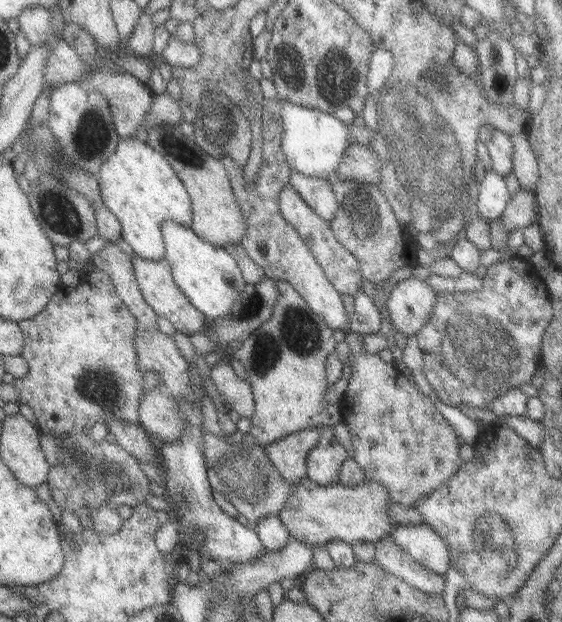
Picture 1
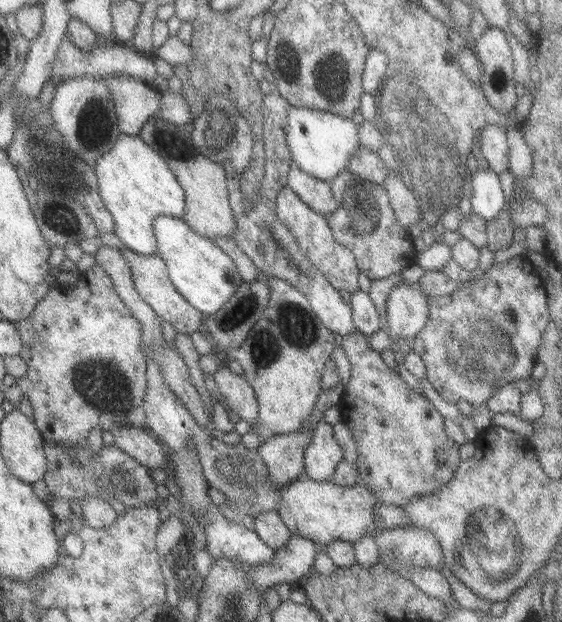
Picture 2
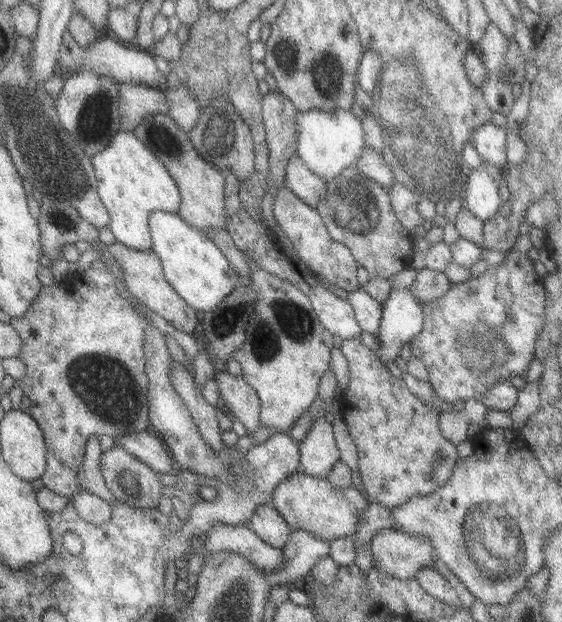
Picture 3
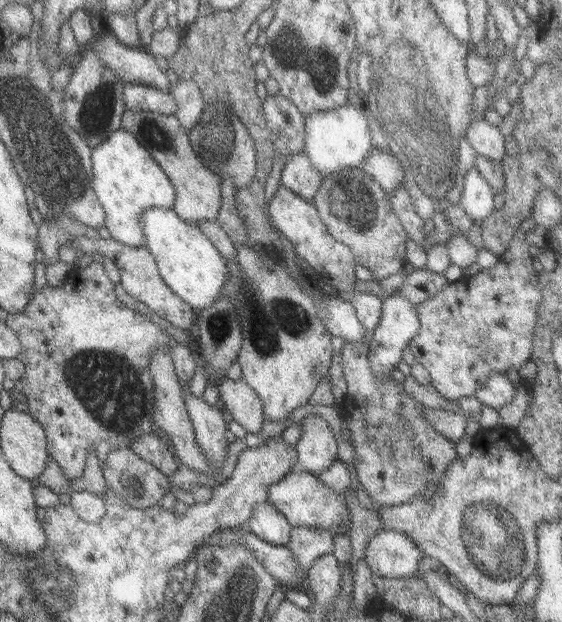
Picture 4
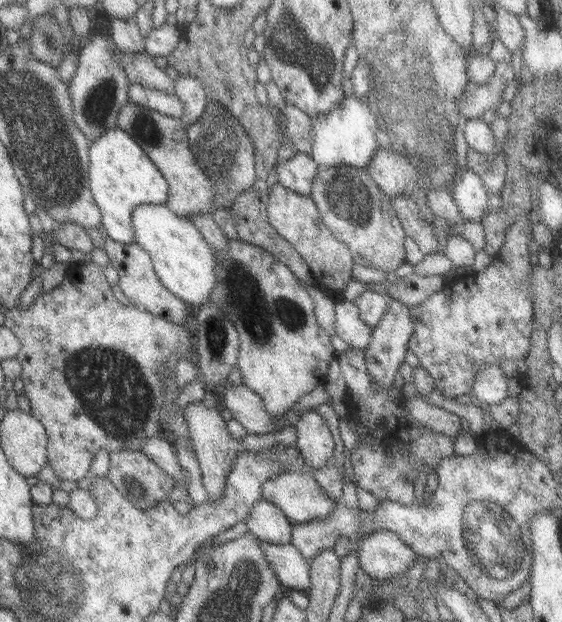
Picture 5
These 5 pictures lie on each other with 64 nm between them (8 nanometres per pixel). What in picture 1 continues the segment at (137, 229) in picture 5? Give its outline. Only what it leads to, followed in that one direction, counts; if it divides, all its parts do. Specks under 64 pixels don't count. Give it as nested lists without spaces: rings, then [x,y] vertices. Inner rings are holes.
[[[175,222],[161,224],[161,236],[165,246],[165,260],[171,268],[175,286],[189,298],[189,304],[197,308],[205,320],[217,320],[231,312],[231,306],[241,298],[243,288],[247,286],[237,262],[223,250],[203,242],[191,228],[185,228]]]

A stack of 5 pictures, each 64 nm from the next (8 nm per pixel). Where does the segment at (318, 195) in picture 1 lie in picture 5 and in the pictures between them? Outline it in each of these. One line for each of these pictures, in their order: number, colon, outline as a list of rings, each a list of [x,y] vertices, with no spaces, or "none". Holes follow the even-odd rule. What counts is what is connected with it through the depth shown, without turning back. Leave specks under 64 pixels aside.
2: [[[293,162],[287,176],[287,188],[293,190],[293,194],[297,194],[301,202],[305,202],[319,216],[329,216],[337,210],[337,202],[331,194],[329,184],[301,172]]]
3: [[[291,156],[285,168],[285,188],[289,188],[301,202],[317,210],[321,200],[327,198],[327,182],[311,174],[299,156]]]
4: [[[293,154],[285,160],[281,170],[281,186],[303,198],[305,202],[313,204],[313,196],[321,186],[323,176],[313,168],[313,164],[303,154]]]
5: [[[295,154],[291,160],[277,164],[277,168],[275,168],[277,184],[285,186],[287,190],[291,190],[295,194],[309,196],[313,178],[317,176],[317,170],[319,170],[319,166],[311,156]]]

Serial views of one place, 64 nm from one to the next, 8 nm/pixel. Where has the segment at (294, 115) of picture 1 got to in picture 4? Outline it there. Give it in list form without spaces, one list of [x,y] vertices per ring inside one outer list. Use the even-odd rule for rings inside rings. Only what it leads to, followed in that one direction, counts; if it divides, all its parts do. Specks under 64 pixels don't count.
[[[337,106],[327,112],[313,112],[303,118],[303,156],[313,164],[313,168],[321,176],[333,176],[345,168],[359,168],[365,160],[367,152],[373,148],[369,130],[367,130],[367,114],[373,112],[365,106]]]

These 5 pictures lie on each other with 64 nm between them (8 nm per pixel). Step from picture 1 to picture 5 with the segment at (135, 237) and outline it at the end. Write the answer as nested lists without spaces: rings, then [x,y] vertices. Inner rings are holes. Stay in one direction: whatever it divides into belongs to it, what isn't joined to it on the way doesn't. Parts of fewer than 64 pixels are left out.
[[[107,130],[89,144],[89,190],[101,212],[99,228],[105,230],[107,238],[119,244],[135,242],[131,214],[137,206],[165,204],[169,198],[169,186],[163,174],[125,130]]]

